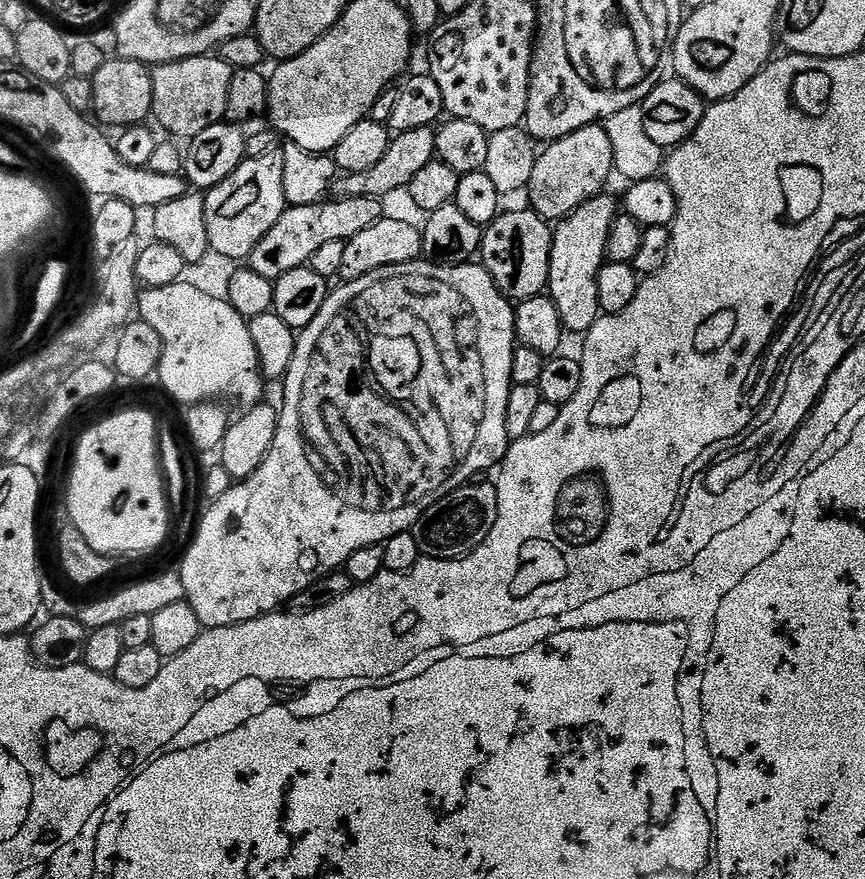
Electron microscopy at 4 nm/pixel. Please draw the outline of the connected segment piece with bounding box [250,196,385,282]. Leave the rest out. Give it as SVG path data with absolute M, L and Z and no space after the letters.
M375 196L366 198L328 198L314 206L288 206L285 207L282 218L274 222L274 226L254 246L250 257L250 267L266 279L276 281L282 274L286 274L295 268L303 268L312 259L312 255L318 251L325 242L335 240L348 241L362 230L374 226L384 215L384 208Z

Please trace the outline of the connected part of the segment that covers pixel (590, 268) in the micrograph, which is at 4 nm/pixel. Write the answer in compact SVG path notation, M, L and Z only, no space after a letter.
M608 195L595 196L578 206L578 210L555 225L552 234L552 261L546 292L558 306L558 314L569 333L587 334L602 315L598 302L598 274L606 263L610 230L618 215L617 197L615 200Z

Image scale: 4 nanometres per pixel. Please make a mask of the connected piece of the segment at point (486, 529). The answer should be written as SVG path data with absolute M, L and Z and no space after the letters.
M469 482L463 488L456 488L446 498L442 498L430 510L426 510L419 518L418 522L410 531L418 542L418 550L421 557L434 560L461 560L464 556L469 556L494 530L494 522L498 522L498 494L495 483L480 484L481 482Z

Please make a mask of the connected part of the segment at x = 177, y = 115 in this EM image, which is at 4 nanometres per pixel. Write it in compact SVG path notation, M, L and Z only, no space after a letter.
M216 54L191 56L185 60L155 65L152 68L154 120L157 120L172 138L191 138L202 134L202 130L221 123L228 115L226 98L230 94L233 71L234 69Z

